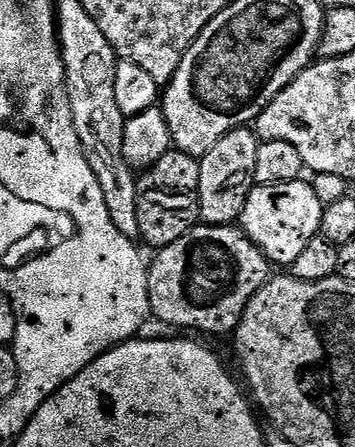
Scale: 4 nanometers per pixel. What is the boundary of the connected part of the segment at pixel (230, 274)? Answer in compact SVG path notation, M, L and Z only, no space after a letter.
M232 225L193 228L191 233L159 250L155 256L156 261L154 257L148 276L151 316L165 321L168 325L181 325L184 329L197 329L200 333L231 334L236 330L246 307L267 283L268 269L270 270L269 262L259 247L239 228Z

